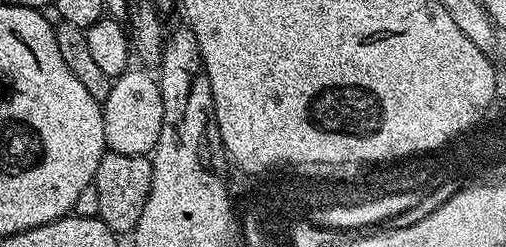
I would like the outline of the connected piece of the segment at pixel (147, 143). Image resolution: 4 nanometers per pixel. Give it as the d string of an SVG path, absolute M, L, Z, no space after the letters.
M129 69L115 76L110 97L102 101L104 145L108 151L123 155L148 155L155 151L158 133L162 133L164 102L155 74L143 69Z

